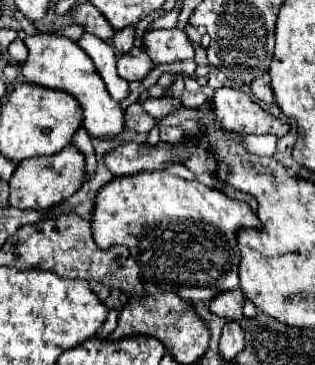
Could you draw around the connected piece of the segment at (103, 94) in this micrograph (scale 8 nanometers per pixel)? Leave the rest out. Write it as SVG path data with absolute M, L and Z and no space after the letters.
M37 33L25 37L25 45L29 49L27 61L21 65L21 75L25 77L25 81L49 89L61 89L77 97L83 109L83 127L89 135L111 137L125 129L125 119L119 103L111 99L91 57L75 41L57 33Z

